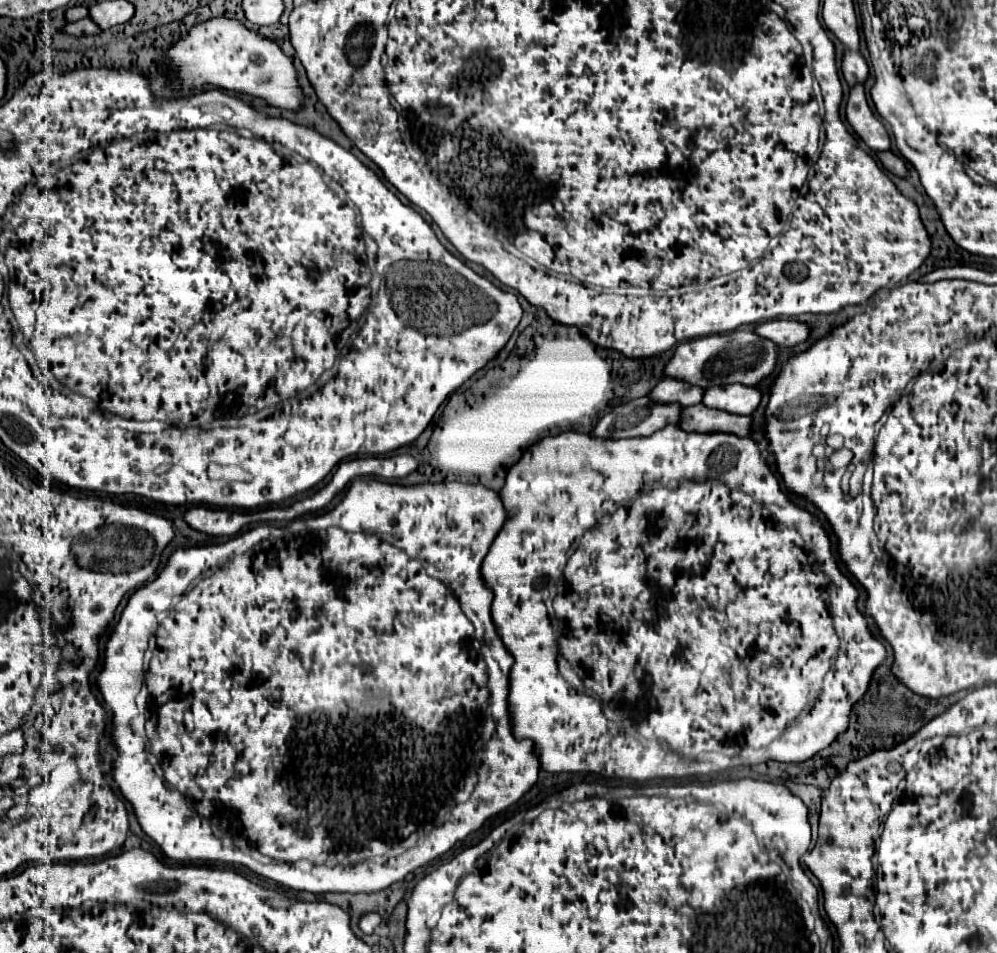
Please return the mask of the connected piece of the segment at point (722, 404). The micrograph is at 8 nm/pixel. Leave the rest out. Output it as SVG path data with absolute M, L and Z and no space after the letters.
M719 385L703 393L703 405L709 409L721 409L735 415L751 415L761 401L761 391L757 387L745 385Z

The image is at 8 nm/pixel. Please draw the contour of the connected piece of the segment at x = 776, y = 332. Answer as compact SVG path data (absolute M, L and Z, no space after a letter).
M785 319L767 321L763 325L757 325L753 331L759 337L767 337L769 341L775 341L775 345L779 347L793 347L809 337L809 325L797 321L785 321Z

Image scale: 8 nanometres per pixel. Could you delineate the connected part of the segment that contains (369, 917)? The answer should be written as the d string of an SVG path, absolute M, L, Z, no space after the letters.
M365 913L361 919L359 919L359 929L369 935L375 931L375 927L381 923L381 917L377 913Z

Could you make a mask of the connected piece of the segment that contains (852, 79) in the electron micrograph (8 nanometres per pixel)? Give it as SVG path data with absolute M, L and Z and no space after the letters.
M845 49L843 61L841 61L841 71L843 71L845 81L851 87L857 85L857 83L865 83L867 75L869 75L869 67L867 67L865 59L861 57L861 53L859 51L851 51L851 49Z

